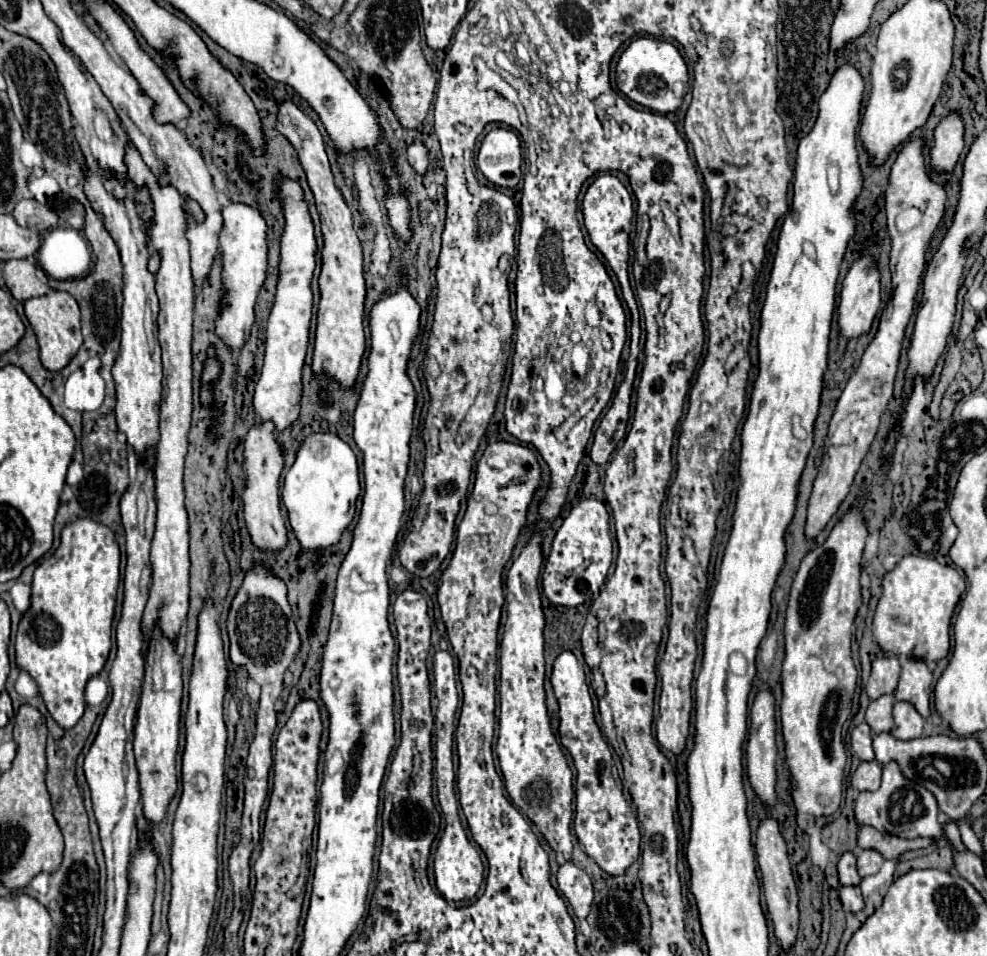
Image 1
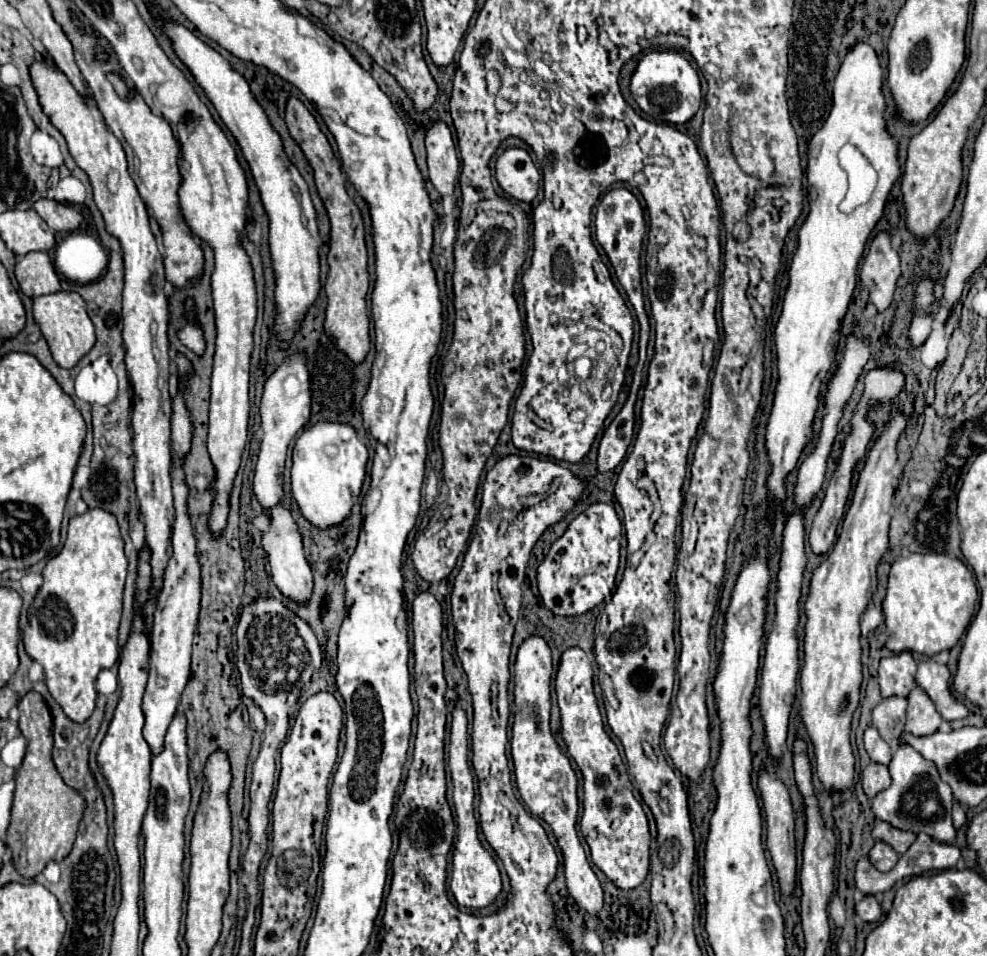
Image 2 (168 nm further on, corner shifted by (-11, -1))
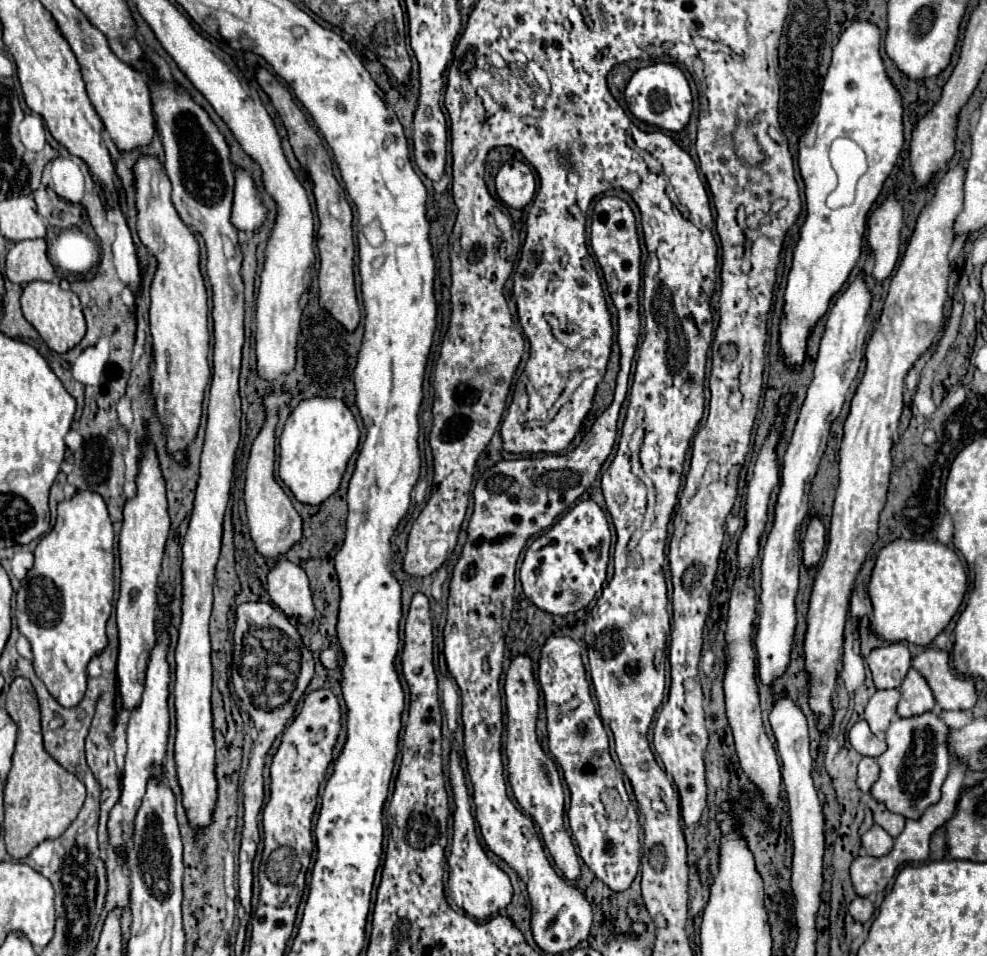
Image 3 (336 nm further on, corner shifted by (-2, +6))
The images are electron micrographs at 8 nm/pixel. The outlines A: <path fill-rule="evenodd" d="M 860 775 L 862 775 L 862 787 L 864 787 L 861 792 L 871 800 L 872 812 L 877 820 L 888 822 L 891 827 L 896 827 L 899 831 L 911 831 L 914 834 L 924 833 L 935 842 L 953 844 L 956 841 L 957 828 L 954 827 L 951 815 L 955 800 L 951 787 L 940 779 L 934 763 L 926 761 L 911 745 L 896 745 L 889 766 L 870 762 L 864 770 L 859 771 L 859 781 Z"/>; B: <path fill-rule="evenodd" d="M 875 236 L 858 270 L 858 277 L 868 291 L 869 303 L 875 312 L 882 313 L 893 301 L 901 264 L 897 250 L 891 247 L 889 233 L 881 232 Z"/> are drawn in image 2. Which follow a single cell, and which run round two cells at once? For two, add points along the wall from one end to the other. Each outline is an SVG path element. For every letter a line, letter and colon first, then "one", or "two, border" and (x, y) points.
A: two, border (889, 766), (890, 784), (880, 790), (871, 800)
B: one

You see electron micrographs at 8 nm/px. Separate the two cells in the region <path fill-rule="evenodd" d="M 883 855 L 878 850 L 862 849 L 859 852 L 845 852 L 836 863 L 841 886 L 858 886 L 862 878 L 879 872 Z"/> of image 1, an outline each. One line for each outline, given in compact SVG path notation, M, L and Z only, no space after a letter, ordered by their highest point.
M862 849L856 855L856 867L862 878L875 875L879 872L883 862L883 855L878 850Z
M845 852L836 863L841 886L858 886L862 877L858 874L856 867L857 852Z

